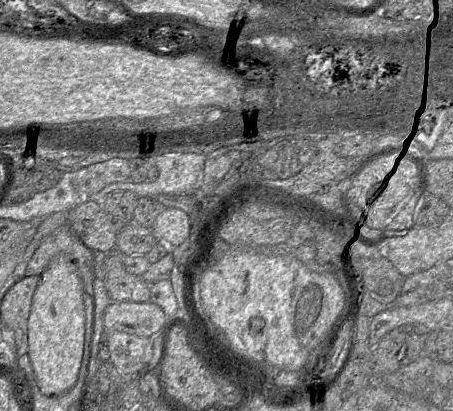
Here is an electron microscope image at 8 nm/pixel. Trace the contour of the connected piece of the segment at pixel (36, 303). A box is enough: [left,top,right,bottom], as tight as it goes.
[24,255,84,395]

